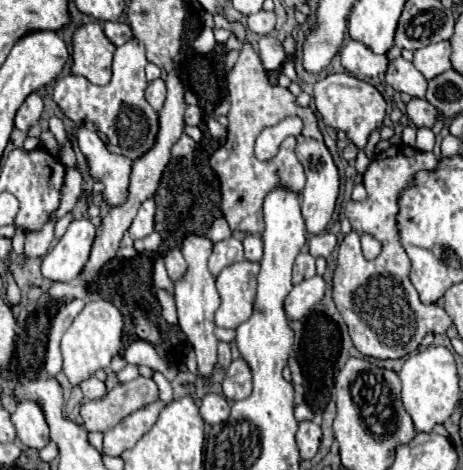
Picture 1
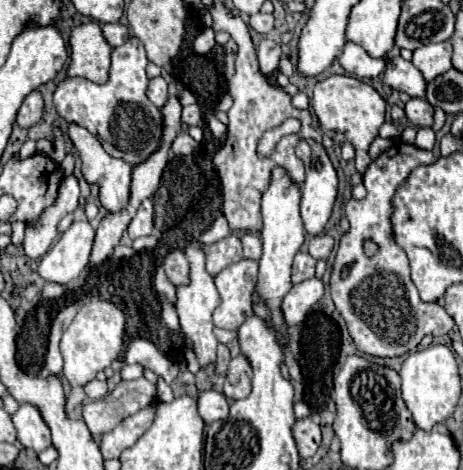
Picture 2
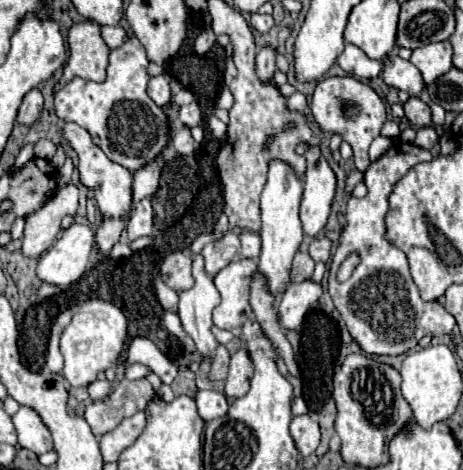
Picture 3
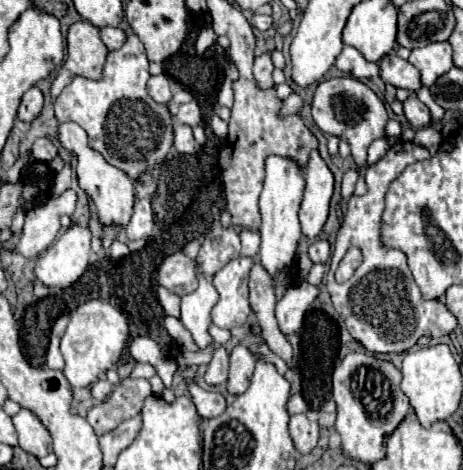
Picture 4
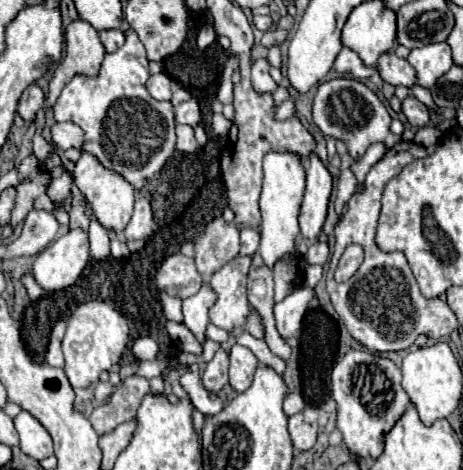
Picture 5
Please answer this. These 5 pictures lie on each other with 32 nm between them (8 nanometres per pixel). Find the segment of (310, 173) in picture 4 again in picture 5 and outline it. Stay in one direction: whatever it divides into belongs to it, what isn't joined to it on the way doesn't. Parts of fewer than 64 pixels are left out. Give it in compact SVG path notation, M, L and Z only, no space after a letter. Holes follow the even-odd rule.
M314 152L310 154L304 170L306 170L306 192L300 206L300 232L304 238L316 240L328 214L328 200L332 194L332 174Z

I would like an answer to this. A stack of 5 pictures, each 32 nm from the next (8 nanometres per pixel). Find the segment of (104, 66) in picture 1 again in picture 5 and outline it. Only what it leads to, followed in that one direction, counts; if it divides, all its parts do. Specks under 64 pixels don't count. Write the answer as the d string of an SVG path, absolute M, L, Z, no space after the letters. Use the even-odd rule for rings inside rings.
M84 20L72 22L66 28L66 56L60 64L56 64L56 72L50 80L50 92L44 108L56 102L62 88L74 76L96 76L96 72L100 72L100 64L104 62L104 54L106 50L100 44L98 30Z

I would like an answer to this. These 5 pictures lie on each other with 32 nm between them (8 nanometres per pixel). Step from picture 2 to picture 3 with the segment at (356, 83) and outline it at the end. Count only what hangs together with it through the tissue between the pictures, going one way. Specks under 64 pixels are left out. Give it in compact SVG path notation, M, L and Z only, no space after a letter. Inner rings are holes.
M330 76L318 82L312 102L312 116L316 118L322 132L340 134L354 150L354 162L358 172L364 172L370 166L368 146L374 138L380 136L380 128L386 122L386 106L384 100L364 82L352 76Z

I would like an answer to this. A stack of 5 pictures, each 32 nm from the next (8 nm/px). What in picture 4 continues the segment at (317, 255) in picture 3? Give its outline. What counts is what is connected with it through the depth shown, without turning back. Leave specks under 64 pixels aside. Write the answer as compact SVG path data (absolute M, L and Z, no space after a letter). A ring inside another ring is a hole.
M316 238L308 248L308 256L312 262L326 262L330 258L330 242L326 238Z

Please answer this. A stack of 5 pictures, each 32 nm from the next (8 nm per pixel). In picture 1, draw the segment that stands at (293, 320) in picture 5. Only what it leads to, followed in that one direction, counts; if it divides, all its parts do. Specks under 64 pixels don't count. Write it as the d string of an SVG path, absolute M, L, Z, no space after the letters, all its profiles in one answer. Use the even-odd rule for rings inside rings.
M322 276L302 280L300 284L296 284L292 288L292 292L288 294L288 298L284 302L286 316L290 320L304 318L310 312L310 308L324 298L324 292L326 292L326 282Z

